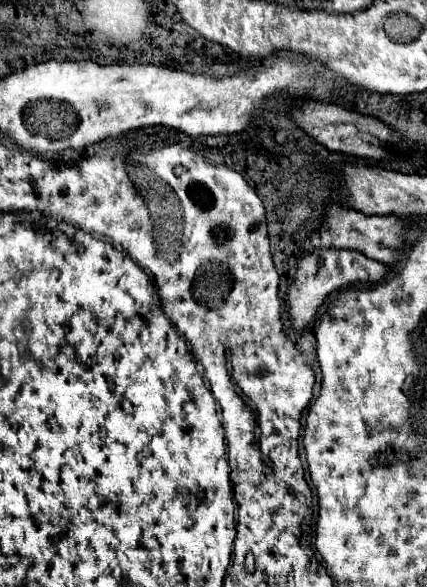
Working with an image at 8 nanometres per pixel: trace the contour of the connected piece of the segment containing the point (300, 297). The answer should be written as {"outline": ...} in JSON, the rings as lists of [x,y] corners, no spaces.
{"outline":[[[314,249],[312,253],[304,253],[298,259],[296,279],[288,287],[288,313],[292,319],[292,327],[300,331],[300,323],[306,325],[314,321],[314,311],[318,309],[324,299],[340,291],[344,287],[350,287],[354,283],[378,283],[390,273],[390,267],[384,263],[378,263],[374,259],[364,257],[358,251],[340,251],[340,249]]]}

